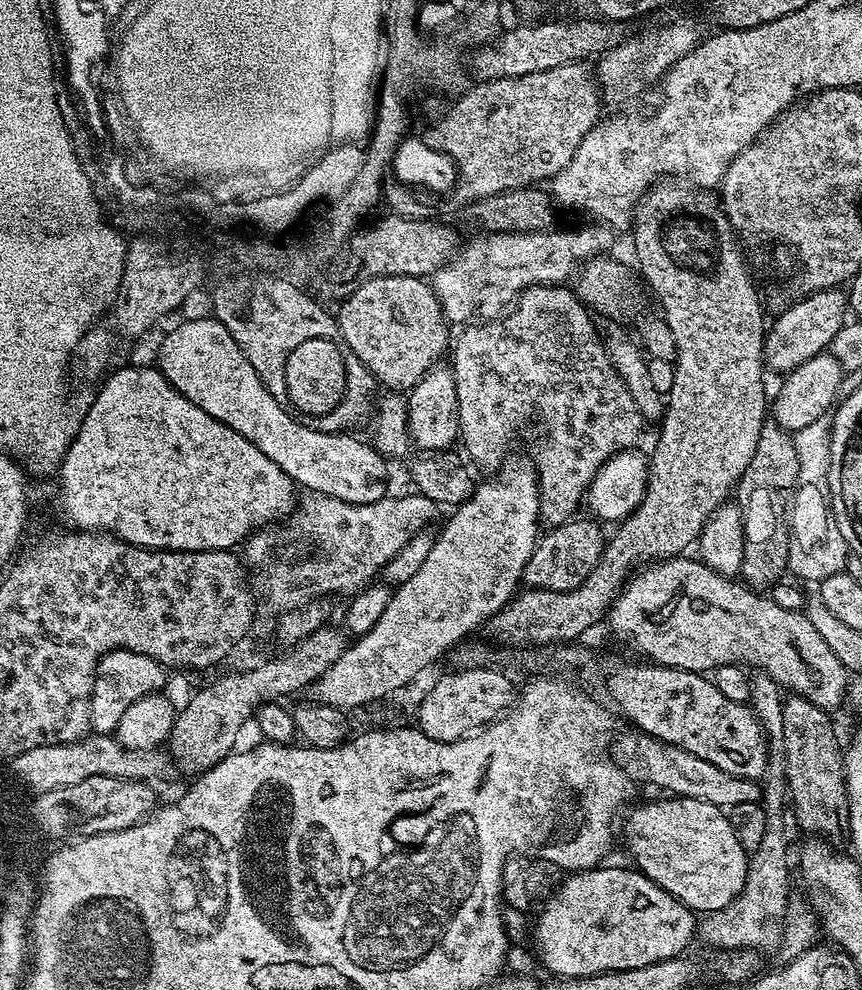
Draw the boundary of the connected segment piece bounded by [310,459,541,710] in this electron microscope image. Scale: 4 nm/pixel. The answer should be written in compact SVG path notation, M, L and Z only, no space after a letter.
M527 459L511 460L499 469L500 480L477 483L470 498L455 505L453 512L456 513L438 532L434 546L430 554L426 554L426 562L422 562L418 574L402 582L393 591L392 601L386 606L382 618L374 622L367 634L353 639L338 662L334 662L334 666L330 666L330 670L326 670L326 674L322 674L310 686L310 696L315 703L349 710L360 708L371 700L380 700L383 696L391 697L400 687L415 679L420 670L437 663L443 652L450 651L452 647L455 649L468 638L463 636L470 635L479 624L481 627L493 614L502 611L505 604L516 595L524 577L526 562L530 562L530 554L536 549L536 524L541 523L541 518L540 491L531 463Z

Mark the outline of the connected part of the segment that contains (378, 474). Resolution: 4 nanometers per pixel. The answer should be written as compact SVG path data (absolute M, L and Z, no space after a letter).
M204 314L199 323L187 323L179 332L169 335L163 348L164 369L160 371L161 374L185 398L206 410L206 414L254 442L254 446L258 446L258 450L262 450L262 454L273 460L301 489L321 492L324 496L333 496L351 504L369 504L383 498L389 491L388 464L384 461L387 459L367 439L359 440L356 434L341 434L335 430L320 431L308 424L299 424L287 412L287 407L270 394L254 367L247 361L238 342L234 342L232 333L226 330L226 326L222 326L220 320L208 314Z

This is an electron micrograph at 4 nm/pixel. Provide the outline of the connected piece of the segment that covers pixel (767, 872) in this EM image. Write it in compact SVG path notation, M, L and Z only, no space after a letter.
M756 674L750 680L750 707L756 713L756 719L759 720L764 735L768 741L768 768L765 769L762 777L762 805L765 810L765 832L763 841L757 848L751 851L748 861L748 877L744 882L744 888L726 906L717 912L709 912L701 915L698 920L698 936L704 939L712 948L716 950L748 950L750 946L762 943L766 934L766 926L775 922L775 916L781 914L788 894L788 846L800 836L800 829L796 823L791 809L789 808L786 777L784 774L784 752L783 752L783 706L785 697L782 695L782 689L779 684L774 683L769 676Z

